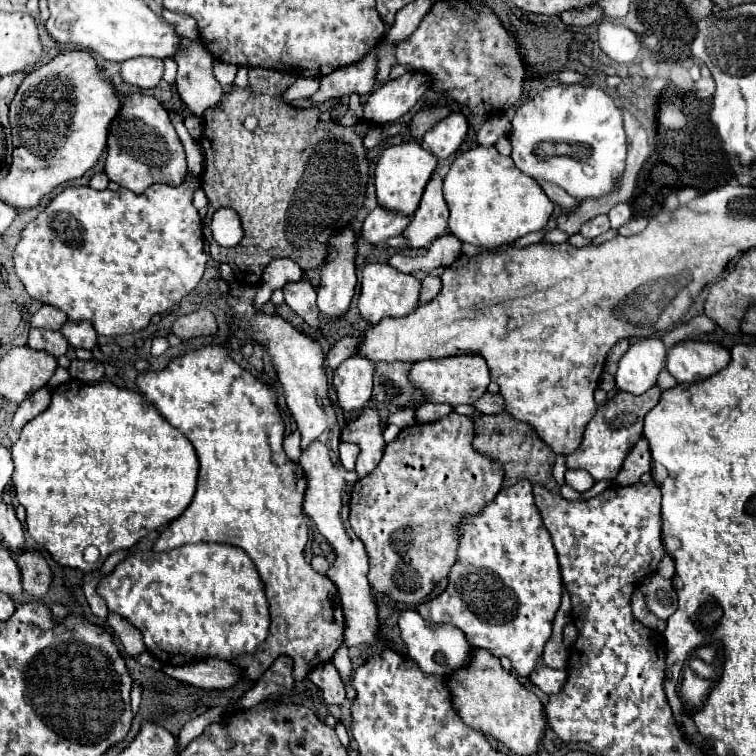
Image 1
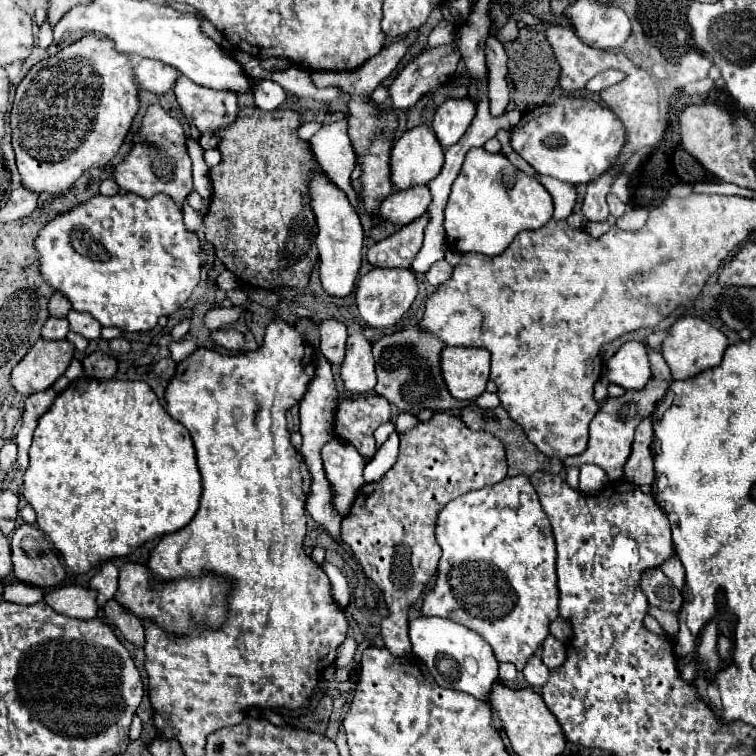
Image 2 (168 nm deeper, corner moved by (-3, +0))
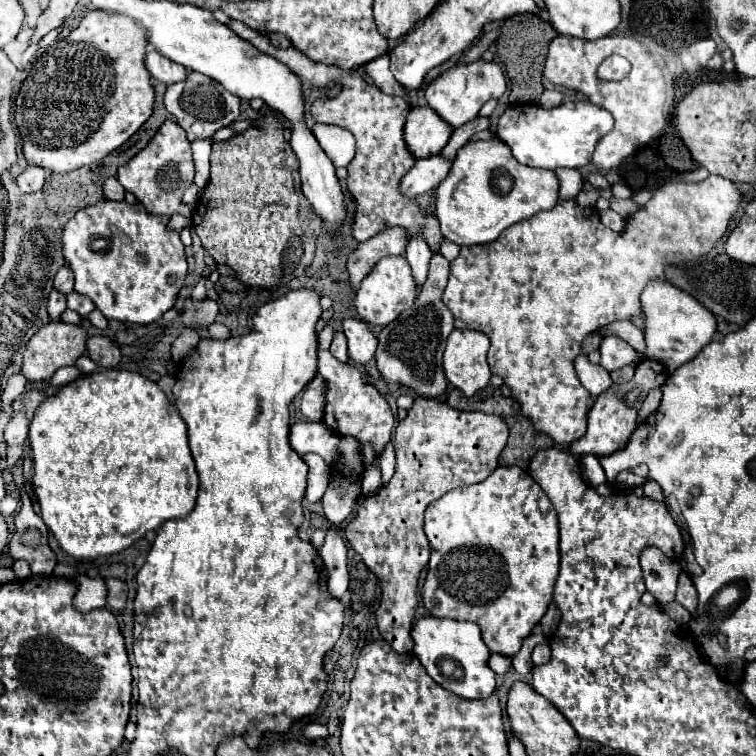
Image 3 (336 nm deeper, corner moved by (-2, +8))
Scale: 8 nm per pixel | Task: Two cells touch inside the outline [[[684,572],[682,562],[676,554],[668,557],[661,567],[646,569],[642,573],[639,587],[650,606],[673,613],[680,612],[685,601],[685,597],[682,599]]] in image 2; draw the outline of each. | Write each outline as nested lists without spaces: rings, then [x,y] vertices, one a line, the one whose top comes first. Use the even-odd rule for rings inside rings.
[[[672,554],[672,556],[668,557],[664,564],[661,565],[661,570],[666,574],[666,577],[672,581],[677,589],[684,591],[685,581],[684,581],[684,568],[682,567],[682,562],[679,560],[676,554]]]
[[[660,567],[646,569],[642,573],[639,587],[650,606],[660,610],[678,613],[684,604],[683,591],[674,586]]]

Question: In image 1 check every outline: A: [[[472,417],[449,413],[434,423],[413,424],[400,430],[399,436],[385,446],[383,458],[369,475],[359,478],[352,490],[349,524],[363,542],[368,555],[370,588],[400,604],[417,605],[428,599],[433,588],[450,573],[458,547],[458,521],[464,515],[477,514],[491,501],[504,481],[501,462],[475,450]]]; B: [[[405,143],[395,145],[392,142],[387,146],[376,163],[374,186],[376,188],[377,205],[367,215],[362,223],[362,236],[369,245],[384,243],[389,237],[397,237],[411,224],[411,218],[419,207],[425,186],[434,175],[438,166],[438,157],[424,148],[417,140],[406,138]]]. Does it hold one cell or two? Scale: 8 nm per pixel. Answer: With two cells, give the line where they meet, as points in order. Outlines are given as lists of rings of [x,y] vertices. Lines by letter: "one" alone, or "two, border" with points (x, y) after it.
A: one
B: two, border (378, 205), (395, 211), (411, 216)

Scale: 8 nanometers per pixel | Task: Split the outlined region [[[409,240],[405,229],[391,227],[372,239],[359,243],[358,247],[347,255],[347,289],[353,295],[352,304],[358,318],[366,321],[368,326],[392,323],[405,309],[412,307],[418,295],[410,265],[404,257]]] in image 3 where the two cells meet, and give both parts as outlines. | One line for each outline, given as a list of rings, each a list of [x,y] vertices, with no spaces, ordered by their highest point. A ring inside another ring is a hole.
[[[391,227],[378,233],[372,239],[359,243],[358,247],[347,255],[346,269],[349,272],[347,289],[355,295],[373,267],[383,257],[404,256],[410,237],[405,229]]]
[[[404,256],[383,257],[363,279],[359,289],[353,295],[352,304],[358,318],[366,321],[368,326],[384,326],[395,321],[405,309],[412,307],[417,297],[410,265]]]

